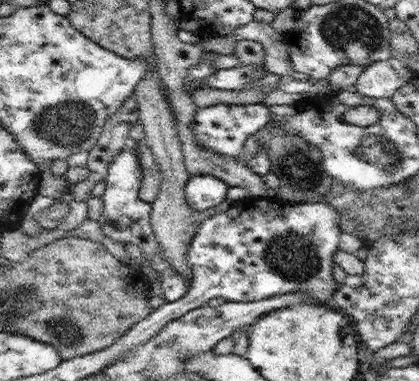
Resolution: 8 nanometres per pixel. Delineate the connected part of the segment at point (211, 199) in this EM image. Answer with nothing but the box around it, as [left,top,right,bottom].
[184,174,229,211]

